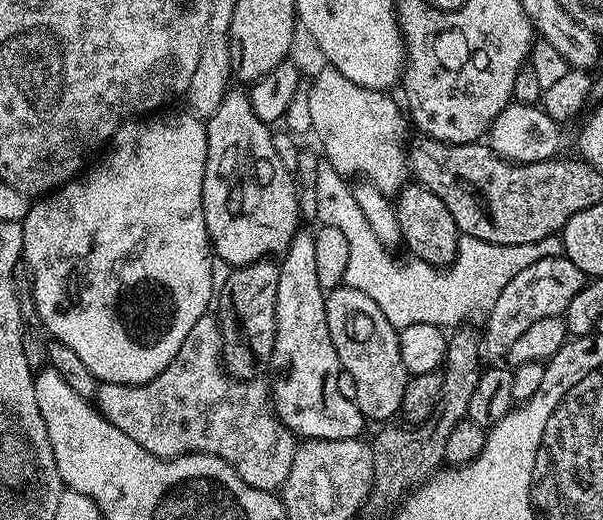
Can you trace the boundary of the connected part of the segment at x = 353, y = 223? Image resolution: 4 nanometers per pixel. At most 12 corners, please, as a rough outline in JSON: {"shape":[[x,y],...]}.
{"shape":[[319,161],[321,225],[348,240],[345,285],[396,328],[486,316],[555,236],[501,246],[465,236],[442,269],[377,238],[347,179]]}

